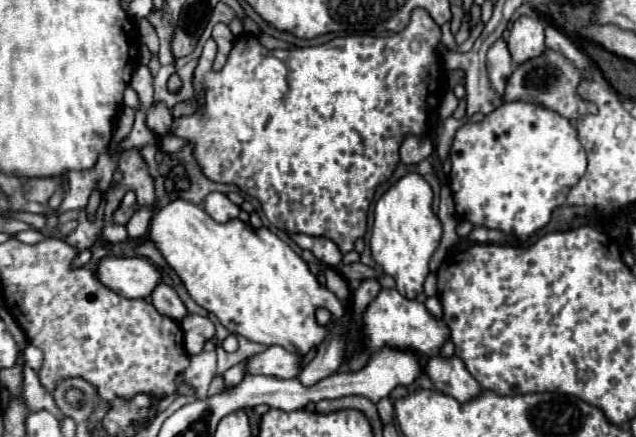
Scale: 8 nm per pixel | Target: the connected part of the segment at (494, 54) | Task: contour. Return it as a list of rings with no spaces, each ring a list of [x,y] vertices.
[[[498,39],[488,49],[486,67],[488,67],[488,75],[490,75],[490,81],[492,81],[492,87],[498,91],[498,95],[502,95],[504,87],[506,87],[506,79],[510,77],[512,67],[514,67],[510,51],[508,51],[504,39]]]

